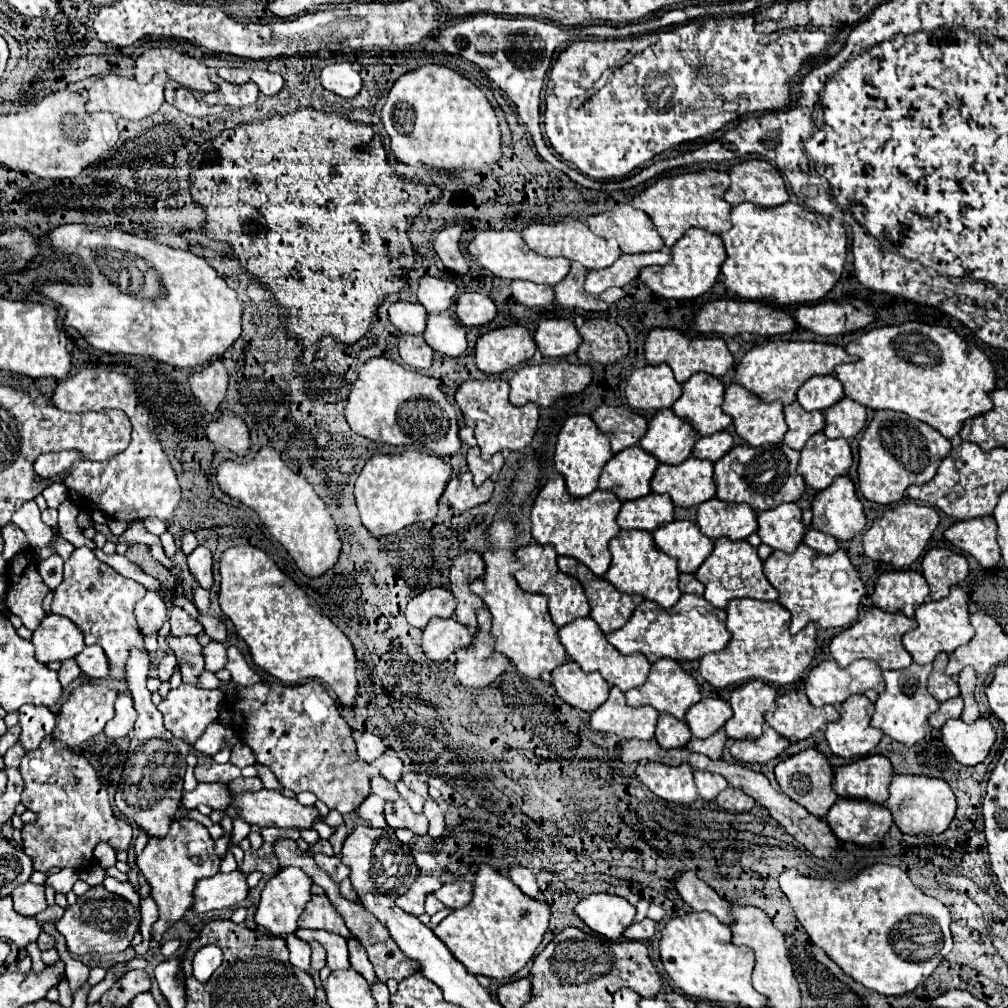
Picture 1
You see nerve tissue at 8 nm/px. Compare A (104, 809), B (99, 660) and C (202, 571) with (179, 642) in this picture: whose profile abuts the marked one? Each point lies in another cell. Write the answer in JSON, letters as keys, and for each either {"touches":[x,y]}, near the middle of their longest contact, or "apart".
{"A":"apart","B":"apart","C":"apart"}

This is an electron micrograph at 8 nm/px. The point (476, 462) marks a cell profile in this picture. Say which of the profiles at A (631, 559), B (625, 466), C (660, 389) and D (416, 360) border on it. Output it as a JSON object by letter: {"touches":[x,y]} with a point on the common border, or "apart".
{"A":"apart","B":"apart","C":"apart","D":"apart"}

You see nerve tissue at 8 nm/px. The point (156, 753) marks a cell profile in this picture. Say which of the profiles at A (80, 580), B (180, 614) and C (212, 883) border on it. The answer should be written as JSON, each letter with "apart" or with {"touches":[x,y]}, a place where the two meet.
{"A":{"touches":[127,660]},"B":"apart","C":"apart"}

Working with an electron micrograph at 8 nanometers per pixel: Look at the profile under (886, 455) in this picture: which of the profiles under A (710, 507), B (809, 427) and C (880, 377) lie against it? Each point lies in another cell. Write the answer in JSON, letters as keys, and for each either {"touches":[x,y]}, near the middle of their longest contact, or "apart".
{"A":"apart","B":"apart","C":{"touches":[917,420]}}

